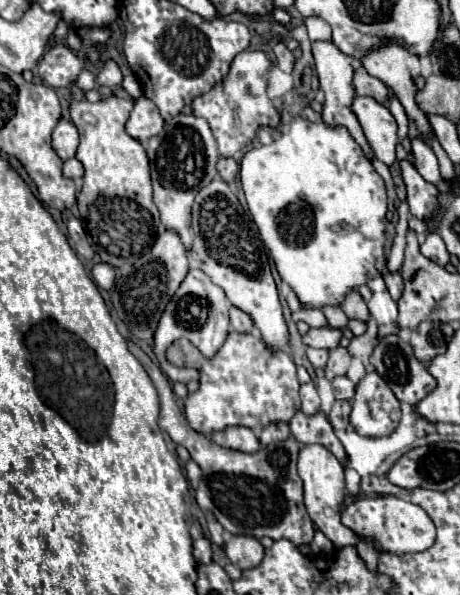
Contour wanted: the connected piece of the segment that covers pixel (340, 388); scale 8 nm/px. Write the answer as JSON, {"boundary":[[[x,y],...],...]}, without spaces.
{"boundary":[[[336,376],[332,380],[332,388],[334,388],[334,396],[338,400],[352,400],[354,398],[354,382],[348,376]]]}

